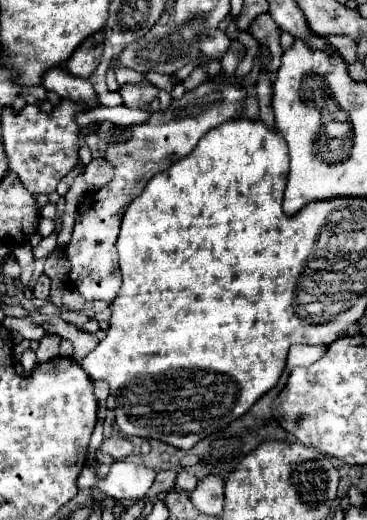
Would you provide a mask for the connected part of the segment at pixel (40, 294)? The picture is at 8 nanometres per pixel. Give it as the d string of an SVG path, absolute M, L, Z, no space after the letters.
M40 275L34 289L32 289L32 295L38 301L48 301L48 291L50 291L50 279L48 279L48 275Z

